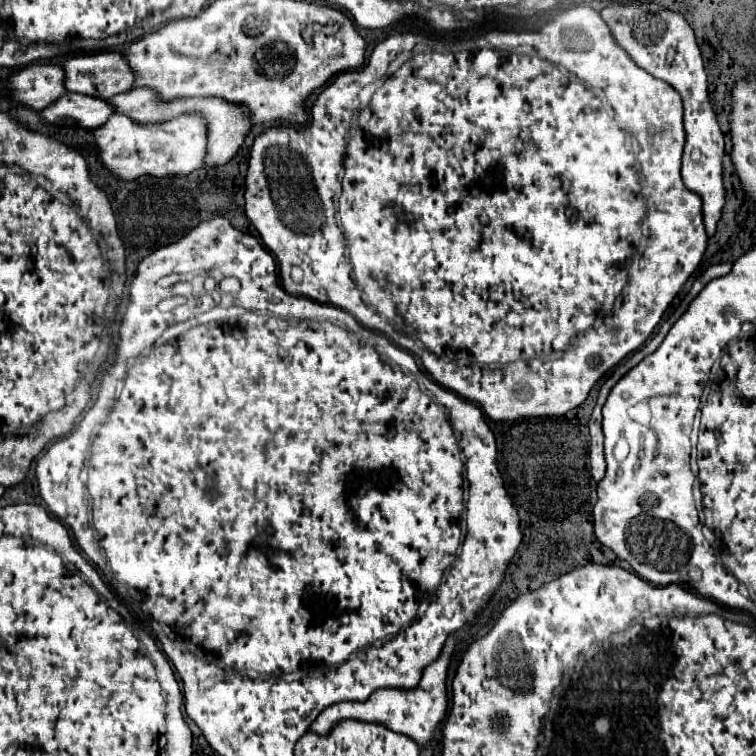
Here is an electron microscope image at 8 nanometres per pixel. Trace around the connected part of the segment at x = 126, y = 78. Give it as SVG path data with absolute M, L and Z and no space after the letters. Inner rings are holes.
M99 52L75 56L63 62L67 70L67 90L111 98L127 92L135 84L135 70L127 64L121 52Z

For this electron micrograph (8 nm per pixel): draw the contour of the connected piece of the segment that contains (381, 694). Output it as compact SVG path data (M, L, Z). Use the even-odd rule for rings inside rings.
M465 624L459 632L451 634L443 646L443 652L439 654L439 658L435 662L431 662L421 676L421 682L411 688L411 690L403 690L403 688L379 688L375 690L375 694L371 694L371 698L367 698L365 702L339 702L333 704L329 708L325 708L315 722L309 726L309 732L315 732L319 736L329 734L337 722L343 720L359 720L359 722L375 722L375 724L383 724L385 728L405 734L411 740L415 740L421 748L429 746L435 738L435 730L437 726L443 722L445 714L447 714L447 670L449 670L449 662L451 656L457 648L457 644L469 634L471 624Z

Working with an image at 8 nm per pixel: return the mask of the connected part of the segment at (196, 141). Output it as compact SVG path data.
M199 112L181 114L161 124L137 124L125 114L115 114L93 134L103 164L123 180L133 180L141 174L189 174L203 166L207 154L207 122Z

